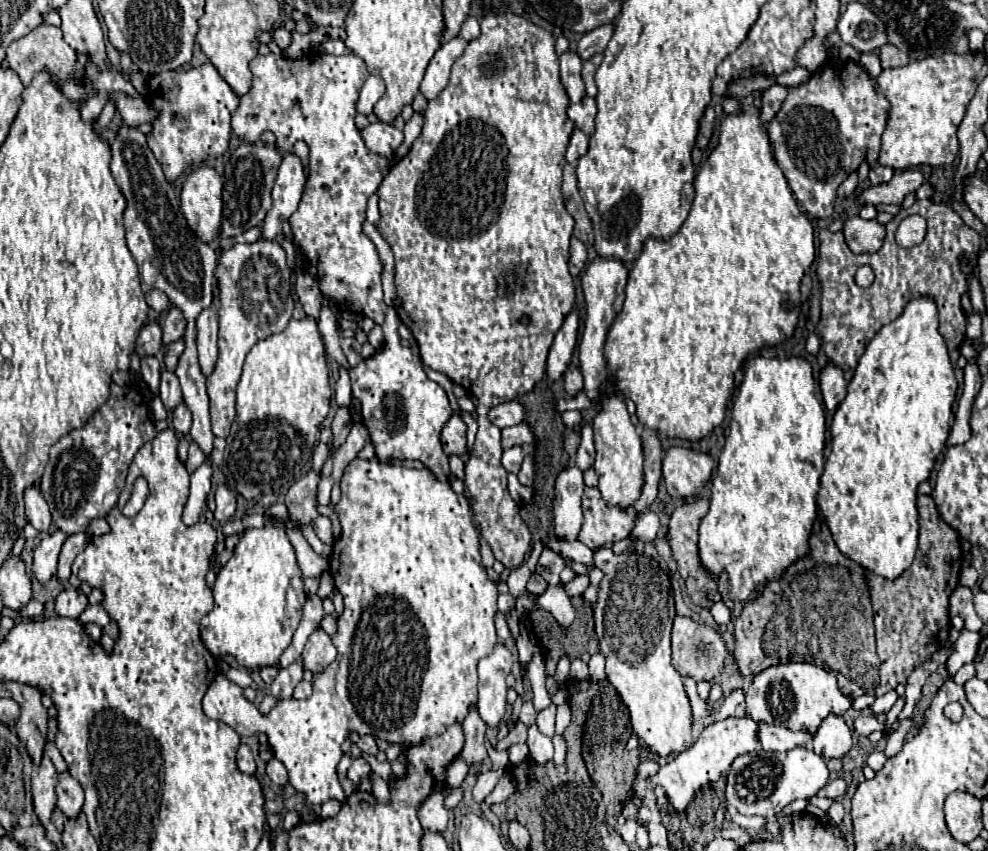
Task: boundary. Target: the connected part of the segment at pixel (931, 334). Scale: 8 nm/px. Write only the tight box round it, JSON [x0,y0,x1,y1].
[817,297,957,577]

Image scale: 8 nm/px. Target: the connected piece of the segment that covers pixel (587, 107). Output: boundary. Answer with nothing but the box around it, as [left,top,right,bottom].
[569,97,597,135]

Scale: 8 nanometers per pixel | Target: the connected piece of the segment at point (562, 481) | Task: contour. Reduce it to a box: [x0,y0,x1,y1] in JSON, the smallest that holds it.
[553,467,583,541]

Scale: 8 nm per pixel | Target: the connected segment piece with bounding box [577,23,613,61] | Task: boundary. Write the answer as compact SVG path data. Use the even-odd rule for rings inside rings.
M611 23L599 25L593 31L585 33L585 37L581 37L581 41L577 45L579 57L585 61L585 59L589 59L595 53L603 53L611 37L613 37L613 25Z

